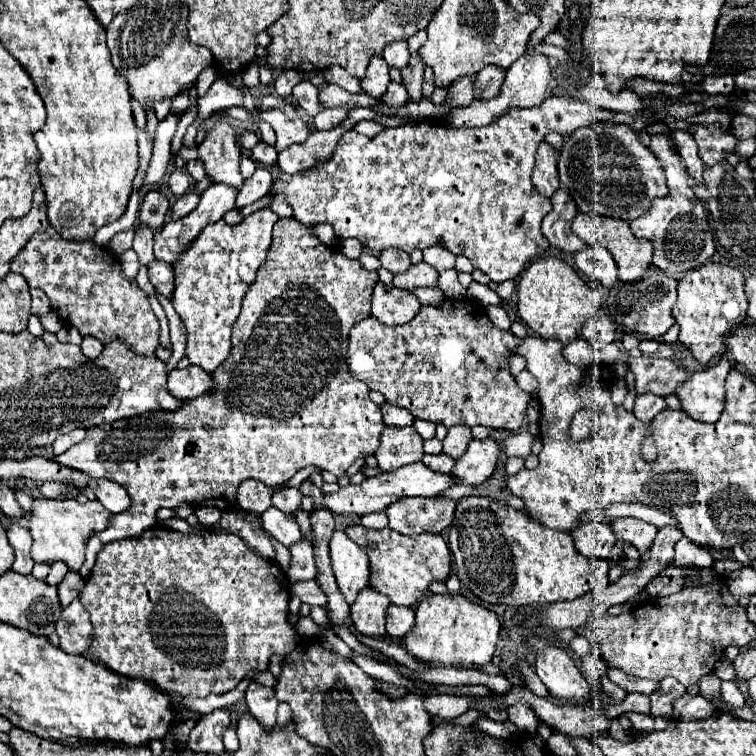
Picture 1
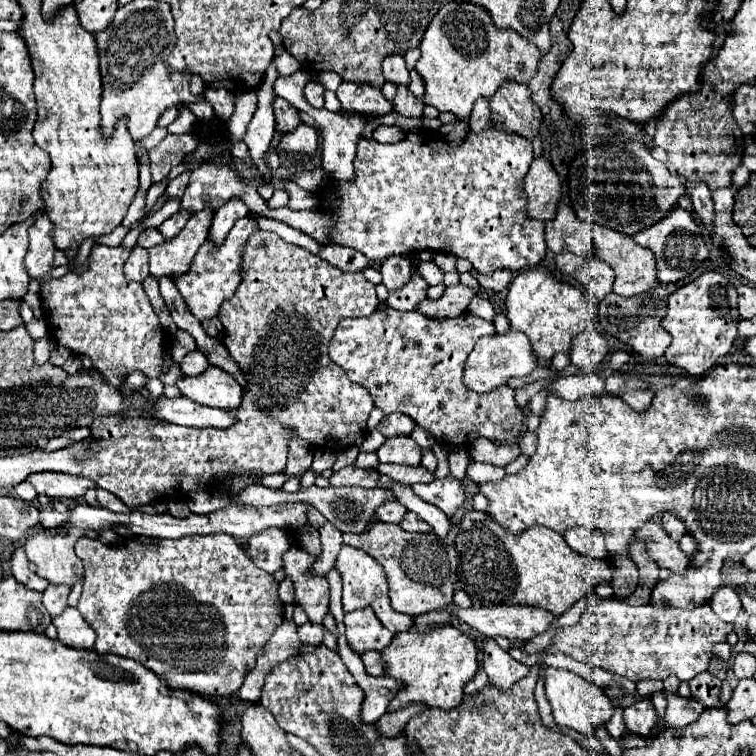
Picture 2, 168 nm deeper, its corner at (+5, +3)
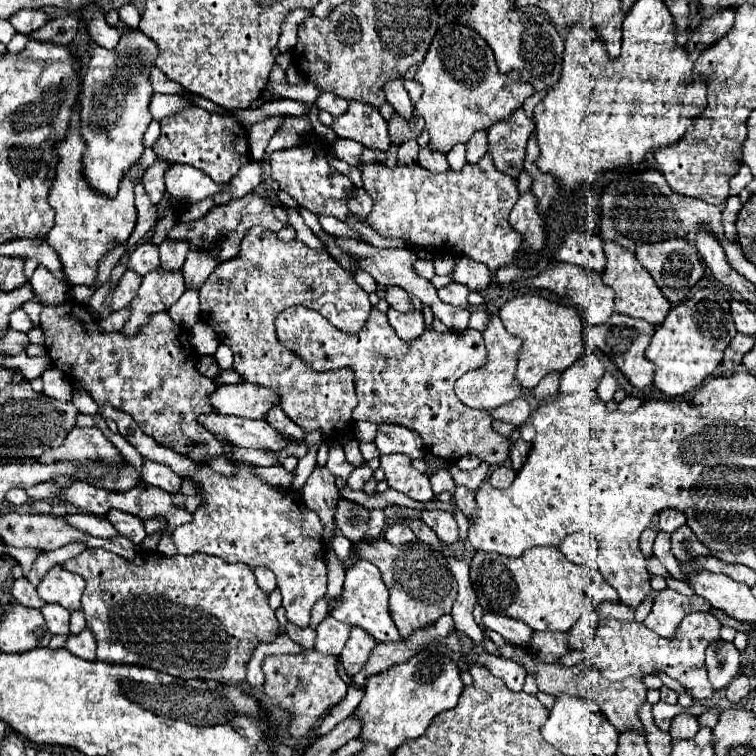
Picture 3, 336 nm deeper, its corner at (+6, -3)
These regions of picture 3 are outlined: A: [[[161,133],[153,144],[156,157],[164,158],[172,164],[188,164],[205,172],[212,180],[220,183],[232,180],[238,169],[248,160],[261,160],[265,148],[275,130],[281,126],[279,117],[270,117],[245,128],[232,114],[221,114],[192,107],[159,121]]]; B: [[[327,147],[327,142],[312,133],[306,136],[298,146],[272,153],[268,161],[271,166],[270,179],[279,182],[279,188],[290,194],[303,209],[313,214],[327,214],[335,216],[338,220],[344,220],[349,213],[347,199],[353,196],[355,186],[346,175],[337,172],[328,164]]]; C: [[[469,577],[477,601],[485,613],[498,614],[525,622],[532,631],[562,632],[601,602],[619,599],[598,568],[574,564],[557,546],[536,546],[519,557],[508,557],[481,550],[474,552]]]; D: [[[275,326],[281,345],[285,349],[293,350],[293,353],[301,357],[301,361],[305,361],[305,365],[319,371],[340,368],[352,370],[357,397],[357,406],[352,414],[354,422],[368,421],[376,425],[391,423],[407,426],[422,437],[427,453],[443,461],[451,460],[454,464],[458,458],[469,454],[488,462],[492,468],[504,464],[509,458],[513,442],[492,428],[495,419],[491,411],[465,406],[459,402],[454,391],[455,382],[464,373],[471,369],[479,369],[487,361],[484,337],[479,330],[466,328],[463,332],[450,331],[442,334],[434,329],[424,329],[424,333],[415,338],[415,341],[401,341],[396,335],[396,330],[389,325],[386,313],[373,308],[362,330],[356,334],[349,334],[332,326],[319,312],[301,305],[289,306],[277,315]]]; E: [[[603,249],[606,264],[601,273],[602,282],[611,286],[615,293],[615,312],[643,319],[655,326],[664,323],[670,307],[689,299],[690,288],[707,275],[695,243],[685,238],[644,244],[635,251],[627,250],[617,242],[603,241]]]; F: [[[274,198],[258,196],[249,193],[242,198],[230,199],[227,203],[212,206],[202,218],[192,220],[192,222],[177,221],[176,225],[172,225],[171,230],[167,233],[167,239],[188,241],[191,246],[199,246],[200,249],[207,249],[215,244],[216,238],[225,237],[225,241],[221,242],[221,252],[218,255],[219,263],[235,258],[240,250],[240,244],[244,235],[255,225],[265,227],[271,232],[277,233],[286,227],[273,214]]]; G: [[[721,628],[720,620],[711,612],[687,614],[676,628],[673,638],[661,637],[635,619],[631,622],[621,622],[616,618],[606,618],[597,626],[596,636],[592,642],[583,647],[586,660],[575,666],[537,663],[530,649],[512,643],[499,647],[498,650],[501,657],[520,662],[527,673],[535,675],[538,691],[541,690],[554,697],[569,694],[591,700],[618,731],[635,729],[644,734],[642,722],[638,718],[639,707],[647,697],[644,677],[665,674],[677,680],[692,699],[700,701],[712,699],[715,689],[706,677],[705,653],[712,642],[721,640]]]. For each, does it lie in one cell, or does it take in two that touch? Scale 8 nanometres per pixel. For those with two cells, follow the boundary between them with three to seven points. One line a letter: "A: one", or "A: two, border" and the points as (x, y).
A: two, border (247, 128), (249, 156), (251, 158)
B: one
C: one
D: one
E: two, border (635, 251), (635, 256), (640, 264), (653, 277), (661, 293), (673, 304)
F: one
G: two, border (583, 663), (585, 662), (603, 677), (612, 681), (625, 678), (642, 680)

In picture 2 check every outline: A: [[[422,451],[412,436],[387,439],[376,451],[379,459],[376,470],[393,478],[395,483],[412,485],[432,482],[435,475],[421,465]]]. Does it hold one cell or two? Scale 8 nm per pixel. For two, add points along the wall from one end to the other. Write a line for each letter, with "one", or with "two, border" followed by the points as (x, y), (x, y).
A: two, border (379, 463), (388, 462), (406, 466), (420, 466)

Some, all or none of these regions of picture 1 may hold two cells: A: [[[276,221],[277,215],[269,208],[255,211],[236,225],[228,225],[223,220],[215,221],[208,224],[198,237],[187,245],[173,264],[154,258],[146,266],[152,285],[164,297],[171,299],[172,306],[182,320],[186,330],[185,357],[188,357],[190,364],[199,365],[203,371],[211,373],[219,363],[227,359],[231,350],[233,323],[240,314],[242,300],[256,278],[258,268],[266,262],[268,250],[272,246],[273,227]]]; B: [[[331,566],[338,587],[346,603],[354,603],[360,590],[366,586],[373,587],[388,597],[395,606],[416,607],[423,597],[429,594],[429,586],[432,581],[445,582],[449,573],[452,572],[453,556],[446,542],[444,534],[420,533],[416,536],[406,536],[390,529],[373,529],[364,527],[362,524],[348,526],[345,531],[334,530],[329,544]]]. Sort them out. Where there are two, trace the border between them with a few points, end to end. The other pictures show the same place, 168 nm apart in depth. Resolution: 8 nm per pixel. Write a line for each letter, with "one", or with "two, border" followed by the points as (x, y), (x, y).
A: two, border (173, 264), (174, 279), (173, 289), (170, 292), (171, 298)
B: two, border (345, 531), (362, 549), (368, 559), (369, 585)

